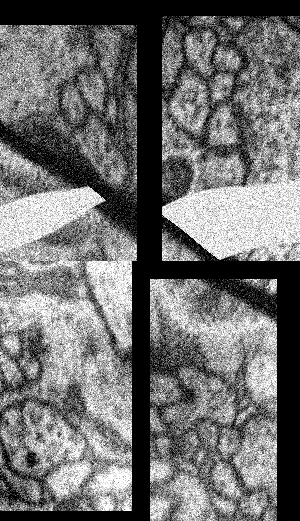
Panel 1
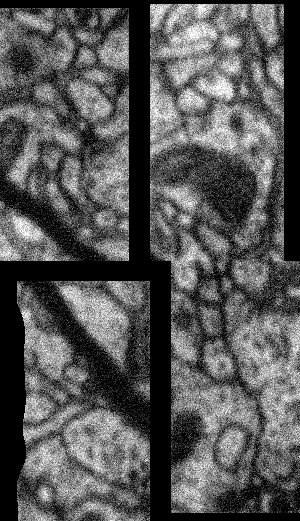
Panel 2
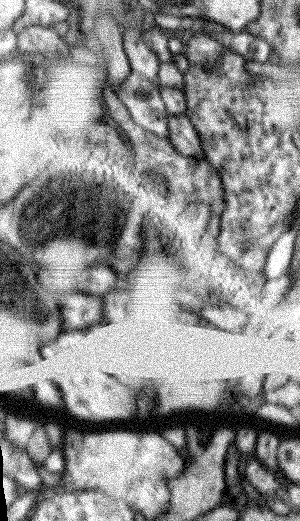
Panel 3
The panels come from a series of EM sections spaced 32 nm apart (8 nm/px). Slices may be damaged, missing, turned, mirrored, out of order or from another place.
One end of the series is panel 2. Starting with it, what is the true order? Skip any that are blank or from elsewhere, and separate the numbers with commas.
2, 3, 1

